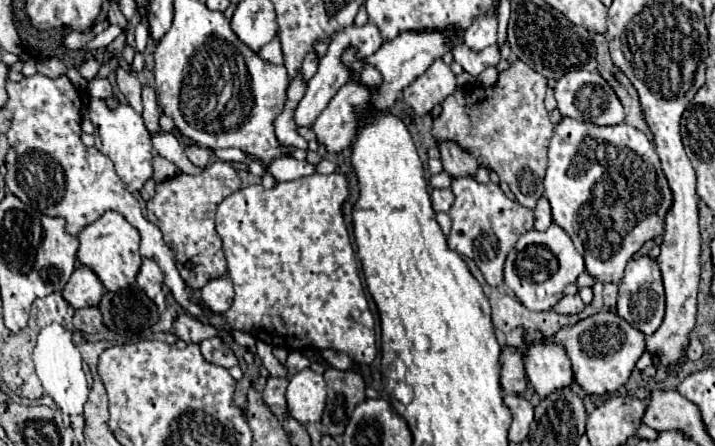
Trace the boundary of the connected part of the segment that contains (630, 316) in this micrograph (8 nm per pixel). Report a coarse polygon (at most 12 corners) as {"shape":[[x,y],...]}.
{"shape":[[631,259],[617,313],[651,335],[663,321],[657,261]]}

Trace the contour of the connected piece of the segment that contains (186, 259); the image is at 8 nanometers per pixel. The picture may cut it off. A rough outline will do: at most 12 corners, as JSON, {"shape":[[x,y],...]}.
{"shape":[[215,161],[157,185],[147,219],[195,291],[227,275],[215,211],[239,189]]}

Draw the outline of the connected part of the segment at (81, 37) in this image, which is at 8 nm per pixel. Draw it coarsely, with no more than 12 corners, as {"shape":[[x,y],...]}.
{"shape":[[109,21],[97,23],[87,33],[69,33],[63,39],[69,51],[85,49],[97,33],[107,29]]}

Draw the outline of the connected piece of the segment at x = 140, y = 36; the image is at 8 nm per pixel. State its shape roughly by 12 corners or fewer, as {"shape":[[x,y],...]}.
{"shape":[[145,19],[135,29],[137,51],[143,53],[149,41],[149,27]]}

